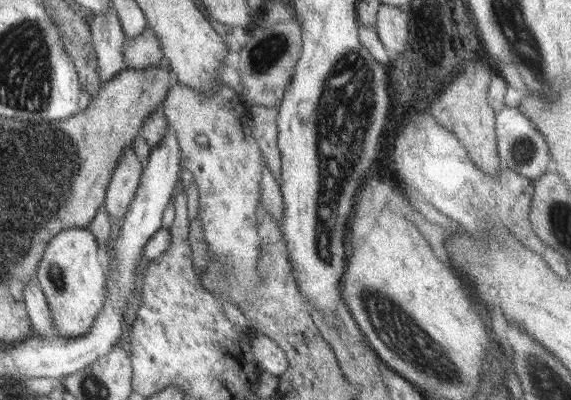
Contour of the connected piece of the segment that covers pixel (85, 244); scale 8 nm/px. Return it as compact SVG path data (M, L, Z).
M71 228L55 234L44 249L35 277L49 304L56 334L67 337L87 334L103 309L108 281L99 261L97 240L91 231Z

